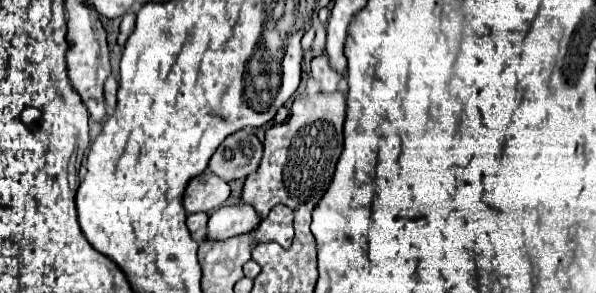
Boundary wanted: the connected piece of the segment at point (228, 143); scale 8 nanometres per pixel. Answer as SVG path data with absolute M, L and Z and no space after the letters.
M235 132L219 144L209 160L209 170L227 182L247 178L253 170L257 170L261 156L263 144L257 140L257 136L245 136L245 132Z

